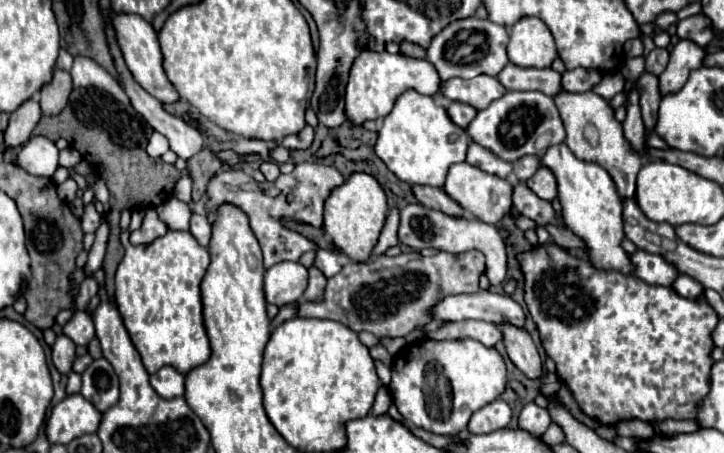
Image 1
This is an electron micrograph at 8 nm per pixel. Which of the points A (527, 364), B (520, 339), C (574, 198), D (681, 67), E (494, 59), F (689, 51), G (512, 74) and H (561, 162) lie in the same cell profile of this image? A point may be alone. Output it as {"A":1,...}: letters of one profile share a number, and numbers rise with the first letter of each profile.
{"A":1,"B":1,"C":2,"D":3,"E":4,"F":3,"G":5,"H":2}

